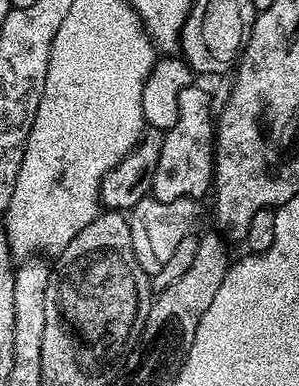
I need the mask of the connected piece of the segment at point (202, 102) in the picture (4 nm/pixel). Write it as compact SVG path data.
M191 85L180 92L180 113L176 113L176 125L172 125L163 137L163 148L159 161L151 175L149 190L160 193L164 201L176 201L199 197L210 187L214 179L214 135L216 136L216 103L210 100L210 95L199 85Z

